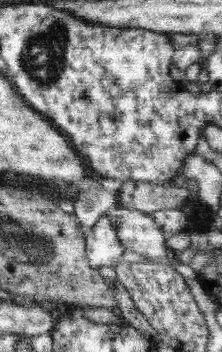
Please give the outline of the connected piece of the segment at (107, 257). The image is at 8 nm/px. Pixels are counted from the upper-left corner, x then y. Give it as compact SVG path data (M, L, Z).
M100 217L91 231L85 235L85 247L89 265L98 271L100 266L117 266L122 262L126 247L116 235L116 227L110 217Z

